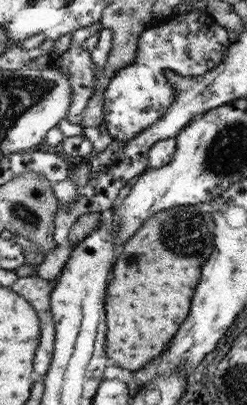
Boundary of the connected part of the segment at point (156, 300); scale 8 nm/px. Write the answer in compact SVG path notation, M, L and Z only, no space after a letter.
M198 205L175 206L156 213L138 229L130 246L119 250L114 264L114 280L110 282L110 298L106 298L106 314L110 314L110 362L138 371L174 338L180 324L186 320L194 296L194 288L200 280L200 268L208 260L214 246L214 222L208 212L198 210Z

